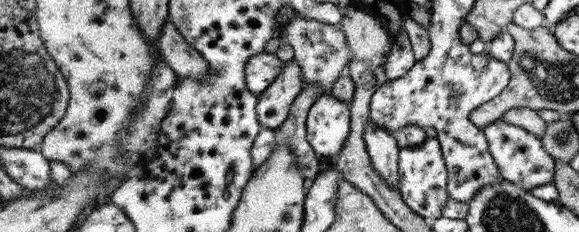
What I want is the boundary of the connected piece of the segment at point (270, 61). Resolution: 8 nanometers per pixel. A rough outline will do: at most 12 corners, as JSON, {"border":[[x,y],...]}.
{"border":[[263,52],[245,64],[249,92],[260,98],[285,63]]}

